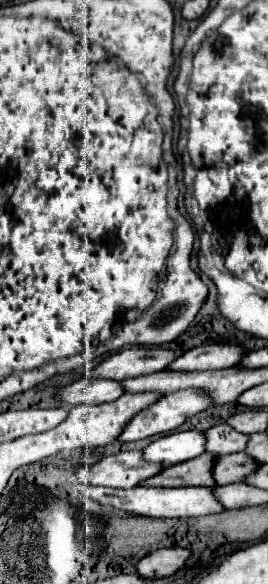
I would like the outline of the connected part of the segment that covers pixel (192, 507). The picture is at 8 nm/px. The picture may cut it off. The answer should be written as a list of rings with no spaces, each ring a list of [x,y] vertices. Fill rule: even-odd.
[[[93,487],[91,497],[101,505],[111,505],[129,513],[145,515],[145,517],[203,517],[211,513],[221,513],[225,507],[215,497],[213,489],[209,487],[177,487],[177,489],[163,489],[163,487],[137,487],[137,489],[111,489],[111,487]]]

